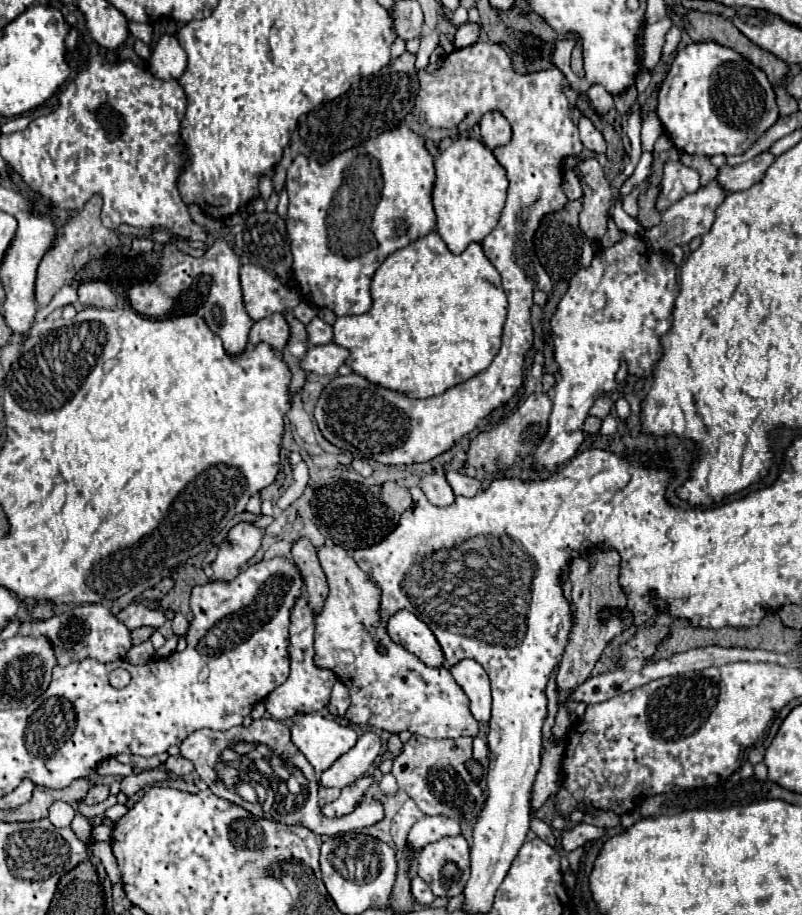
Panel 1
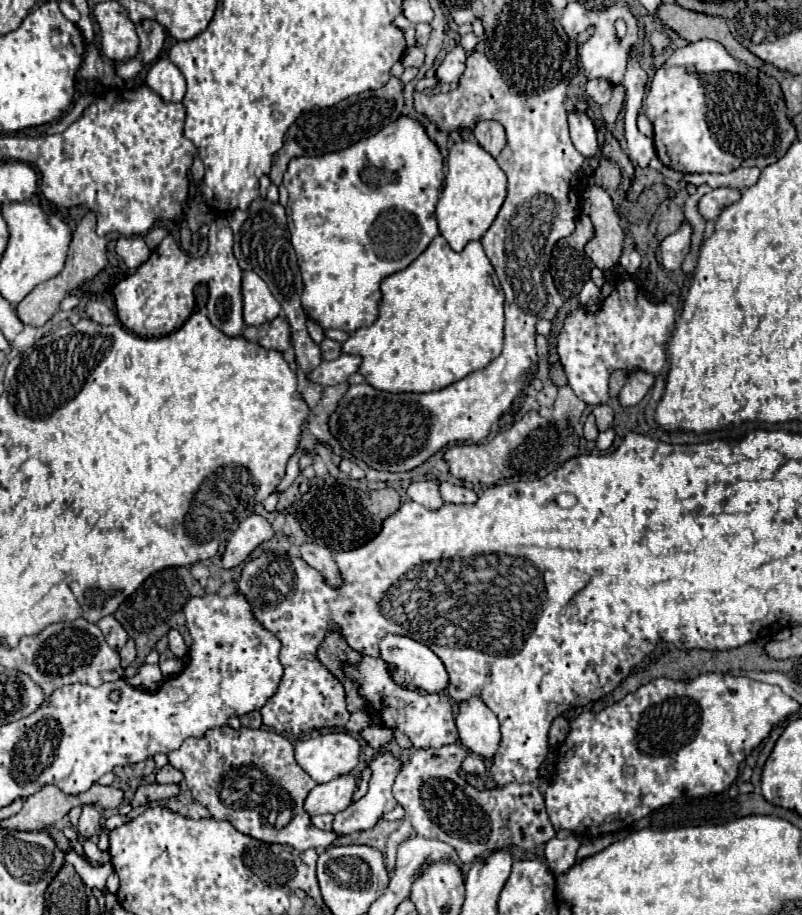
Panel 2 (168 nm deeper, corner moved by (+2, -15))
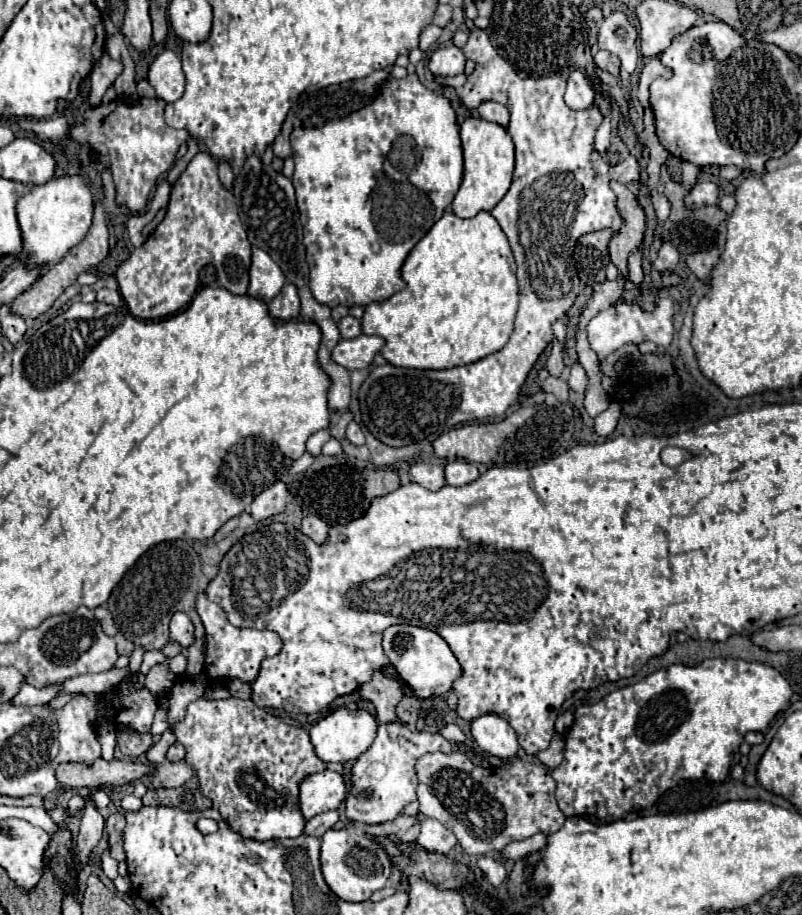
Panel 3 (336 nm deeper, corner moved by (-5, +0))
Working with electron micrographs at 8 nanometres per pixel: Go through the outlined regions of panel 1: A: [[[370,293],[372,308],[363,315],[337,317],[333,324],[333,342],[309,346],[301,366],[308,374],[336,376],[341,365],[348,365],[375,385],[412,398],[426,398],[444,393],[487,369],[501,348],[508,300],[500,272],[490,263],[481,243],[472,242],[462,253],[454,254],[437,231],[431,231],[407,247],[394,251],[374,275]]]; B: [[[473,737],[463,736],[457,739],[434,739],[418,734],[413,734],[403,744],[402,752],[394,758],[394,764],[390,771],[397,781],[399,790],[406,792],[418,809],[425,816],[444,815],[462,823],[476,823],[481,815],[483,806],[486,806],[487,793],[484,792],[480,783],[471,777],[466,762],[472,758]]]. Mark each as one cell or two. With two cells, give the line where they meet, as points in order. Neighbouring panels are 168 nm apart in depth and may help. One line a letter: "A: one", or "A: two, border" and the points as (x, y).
A: two, border (332, 342), (343, 346), (349, 352), (345, 363)
B: one

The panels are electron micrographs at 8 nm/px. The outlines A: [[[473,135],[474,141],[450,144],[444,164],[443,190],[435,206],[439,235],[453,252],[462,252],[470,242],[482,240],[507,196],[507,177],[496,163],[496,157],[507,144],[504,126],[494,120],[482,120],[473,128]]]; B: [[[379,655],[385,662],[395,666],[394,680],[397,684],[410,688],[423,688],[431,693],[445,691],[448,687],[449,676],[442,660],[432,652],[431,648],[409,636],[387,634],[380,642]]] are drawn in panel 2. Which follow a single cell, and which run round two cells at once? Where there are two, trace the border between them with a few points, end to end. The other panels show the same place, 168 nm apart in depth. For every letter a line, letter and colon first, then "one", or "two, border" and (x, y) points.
A: two, border (474, 140), (485, 150), (495, 159)
B: one

